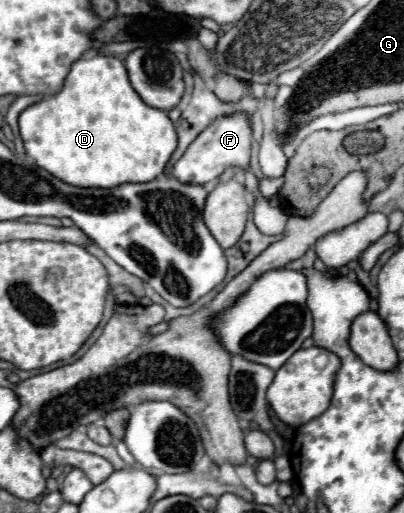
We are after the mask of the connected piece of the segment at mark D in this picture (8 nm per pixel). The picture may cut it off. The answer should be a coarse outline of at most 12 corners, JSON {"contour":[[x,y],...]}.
{"contour":[[80,58],[20,114],[26,154],[80,188],[160,176],[168,114],[122,60]]}

